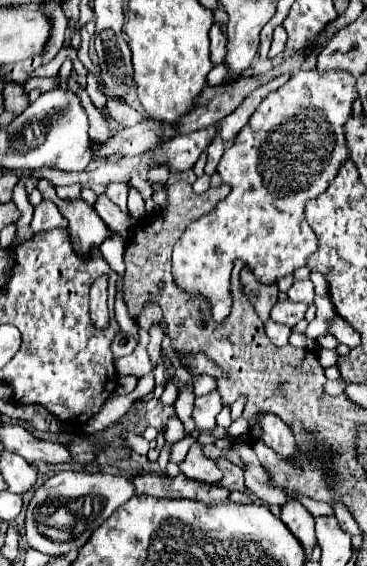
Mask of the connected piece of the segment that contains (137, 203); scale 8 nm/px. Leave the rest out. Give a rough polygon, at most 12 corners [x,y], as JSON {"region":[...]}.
{"region":[[129,191],[127,211],[137,221],[145,217],[145,201],[139,191]]}

